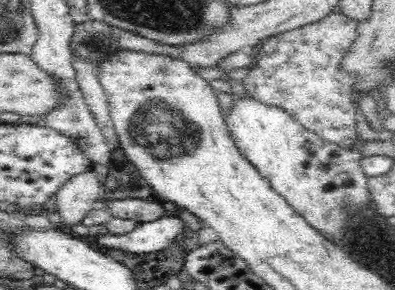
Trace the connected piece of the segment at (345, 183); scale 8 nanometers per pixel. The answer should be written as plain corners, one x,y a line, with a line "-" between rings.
231,93
227,99
224,99
224,103
225,127
243,157
248,159
259,174
271,184
271,187
282,195
311,227
318,229
332,242
335,239
341,239
341,233
343,233
341,229
345,226
345,219
349,213
355,215
357,211
365,209
367,201
371,198
368,178
360,167
363,158
361,154
321,139
317,134
295,121
295,118
287,114
285,110
259,102
255,98
239,99

